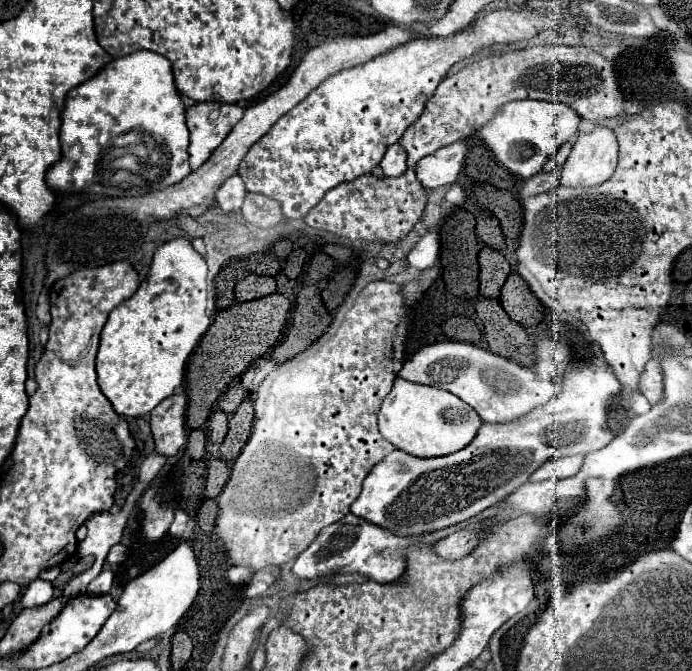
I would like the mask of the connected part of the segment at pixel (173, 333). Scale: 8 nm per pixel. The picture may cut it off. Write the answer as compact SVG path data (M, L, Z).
M175 237L153 253L151 271L135 295L109 313L101 331L97 375L103 395L119 415L145 415L181 385L185 363L211 325L205 313L205 279L203 255L193 249L189 239Z

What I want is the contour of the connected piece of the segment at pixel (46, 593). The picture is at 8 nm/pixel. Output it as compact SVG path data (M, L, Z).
M35 579L35 581L31 581L31 585L27 585L27 589L23 591L23 595L21 595L21 605L23 605L23 607L39 607L39 605L45 605L45 601L51 601L51 597L53 597L51 591L53 591L51 581Z

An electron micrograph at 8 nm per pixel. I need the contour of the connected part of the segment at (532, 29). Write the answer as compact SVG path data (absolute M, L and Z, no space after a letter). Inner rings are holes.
M531 9L493 11L451 39L411 39L387 53L381 53L379 57L373 57L363 65L355 65L331 75L317 89L313 89L307 99L303 99L285 117L281 117L269 129L269 133L249 149L239 165L239 177L243 179L245 189L279 201L287 219L303 219L329 189L367 175L381 163L387 147L397 143L403 131L425 111L425 103L433 97L439 81L445 77L453 63L493 43L515 43L531 39L537 31L557 27L559 23L559 15L545 15Z

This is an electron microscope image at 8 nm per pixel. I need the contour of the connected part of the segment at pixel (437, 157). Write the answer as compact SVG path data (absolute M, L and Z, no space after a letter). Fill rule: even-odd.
M455 141L443 149L437 149L433 155L427 155L417 163L417 179L425 189L451 185L457 181L465 155L465 141Z

